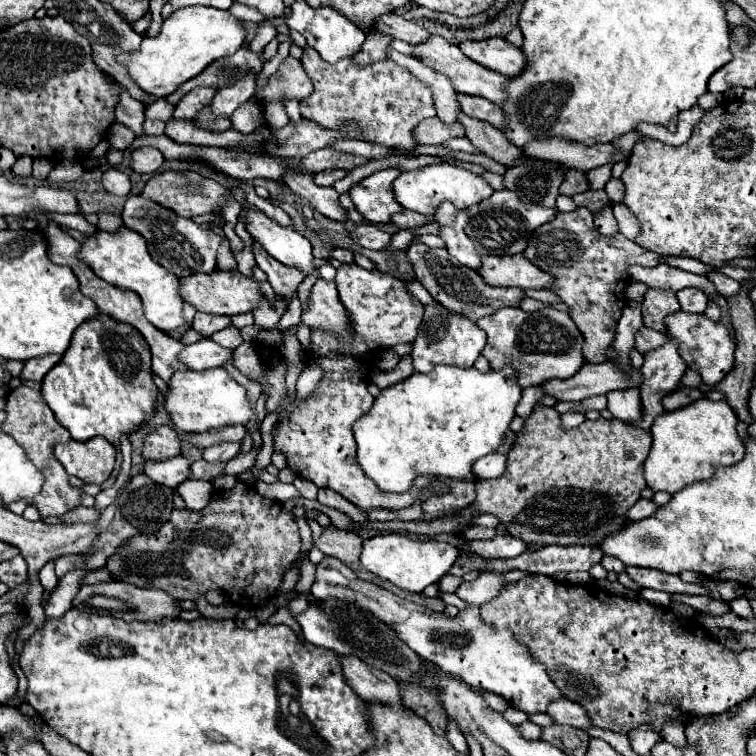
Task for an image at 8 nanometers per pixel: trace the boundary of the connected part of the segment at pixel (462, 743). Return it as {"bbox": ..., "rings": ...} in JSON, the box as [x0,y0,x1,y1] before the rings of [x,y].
{"bbox":[445,722,469,752],"rings":[[[455,722],[447,724],[447,736],[445,736],[445,738],[453,744],[453,748],[455,748],[458,752],[469,750],[465,736],[457,730],[457,724],[455,724]]]}

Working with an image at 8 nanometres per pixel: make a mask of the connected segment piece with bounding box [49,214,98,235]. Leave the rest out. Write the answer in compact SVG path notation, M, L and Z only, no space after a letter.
M49 214L49 218L51 218L51 221L56 222L60 226L72 228L82 232L85 235L93 235L98 231L98 228L89 224L82 215Z

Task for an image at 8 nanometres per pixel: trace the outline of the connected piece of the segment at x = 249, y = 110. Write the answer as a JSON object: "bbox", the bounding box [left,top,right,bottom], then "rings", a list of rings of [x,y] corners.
{"bbox":[231,104,263,134],"rings":[[[243,104],[243,106],[239,106],[235,112],[233,112],[233,116],[231,116],[231,122],[233,122],[233,128],[235,130],[239,130],[239,132],[243,132],[243,134],[249,134],[249,132],[253,132],[253,130],[257,130],[259,126],[263,126],[263,112],[257,108],[257,106],[253,106],[253,104]]]}

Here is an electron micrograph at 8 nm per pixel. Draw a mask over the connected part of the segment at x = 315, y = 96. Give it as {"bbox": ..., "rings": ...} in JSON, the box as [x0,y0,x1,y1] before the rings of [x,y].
{"bbox":[299,46,435,152],"rings":[[[309,46],[303,50],[301,62],[315,86],[313,94],[299,102],[303,118],[329,130],[343,130],[347,122],[355,122],[357,130],[369,144],[401,152],[413,152],[419,146],[413,136],[413,128],[425,118],[435,116],[435,102],[433,90],[407,68],[399,66],[391,58],[365,66],[355,64],[353,58],[341,58],[335,64],[327,64]]]}

